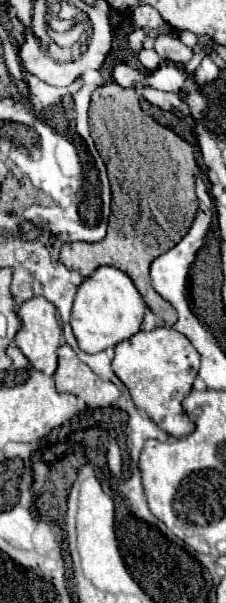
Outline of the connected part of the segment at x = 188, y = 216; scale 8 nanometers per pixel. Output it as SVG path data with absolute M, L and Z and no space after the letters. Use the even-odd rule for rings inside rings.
M117 83L99 87L91 97L89 127L95 147L105 161L111 181L111 217L107 235L97 243L65 243L61 263L83 277L97 267L111 265L125 271L141 293L149 309L169 327L177 321L175 309L151 287L149 265L163 251L171 249L191 227L197 211L195 195L195 149L171 129L161 127L139 107L135 89L123 89Z

